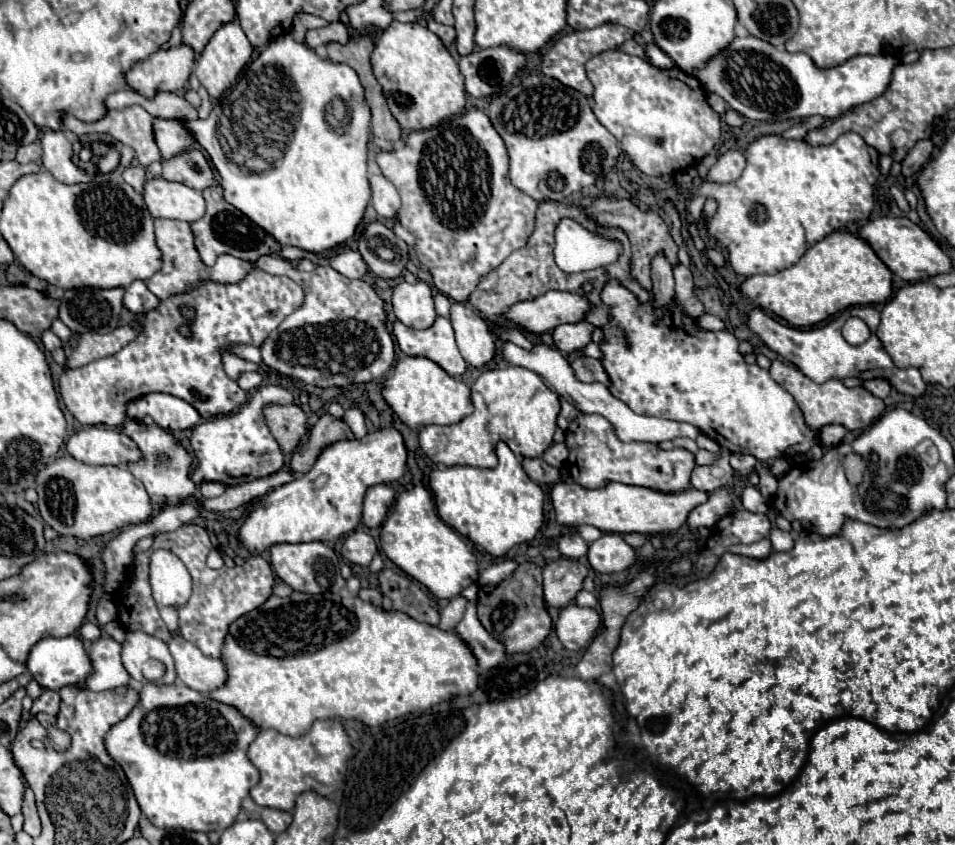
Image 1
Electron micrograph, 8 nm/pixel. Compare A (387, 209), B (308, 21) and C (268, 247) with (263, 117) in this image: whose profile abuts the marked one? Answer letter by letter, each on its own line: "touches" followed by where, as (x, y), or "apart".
A: touches (370, 189)
B: touches (296, 39)
C: touches (248, 216)

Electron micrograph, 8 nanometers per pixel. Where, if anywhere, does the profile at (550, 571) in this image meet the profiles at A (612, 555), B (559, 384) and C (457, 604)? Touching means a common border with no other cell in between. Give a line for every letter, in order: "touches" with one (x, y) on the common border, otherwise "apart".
A: touches (586, 564)
B: apart
C: apart

